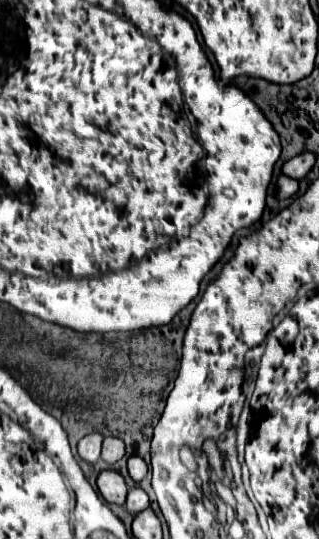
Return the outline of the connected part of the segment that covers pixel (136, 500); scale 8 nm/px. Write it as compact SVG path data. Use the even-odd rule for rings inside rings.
M139 486L131 488L131 490L127 492L127 502L125 502L125 508L127 508L133 516L135 516L135 514L139 514L141 510L149 508L149 498L147 498L147 494L145 494Z

